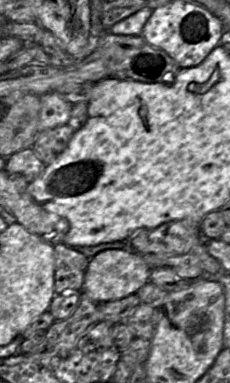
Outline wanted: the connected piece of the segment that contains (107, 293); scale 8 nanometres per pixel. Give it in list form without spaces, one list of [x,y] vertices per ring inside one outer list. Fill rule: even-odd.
[[[130,248],[104,250],[90,259],[82,292],[93,301],[106,303],[124,298],[136,293],[148,281],[151,267],[144,261],[142,255]]]

